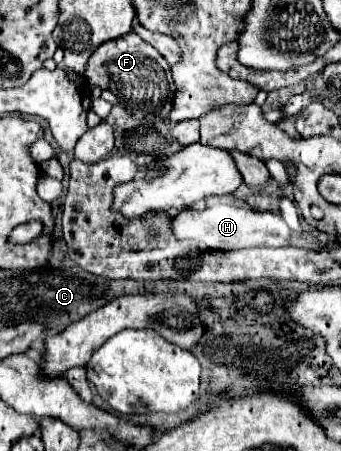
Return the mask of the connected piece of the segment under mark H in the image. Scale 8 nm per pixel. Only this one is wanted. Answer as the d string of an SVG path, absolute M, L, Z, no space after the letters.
M216 204L206 206L204 210L184 210L172 216L172 234L178 240L196 240L202 244L214 244L216 250L236 250L254 248L254 246L288 246L290 244L290 228L282 220L282 216L270 212L254 212L248 208Z

